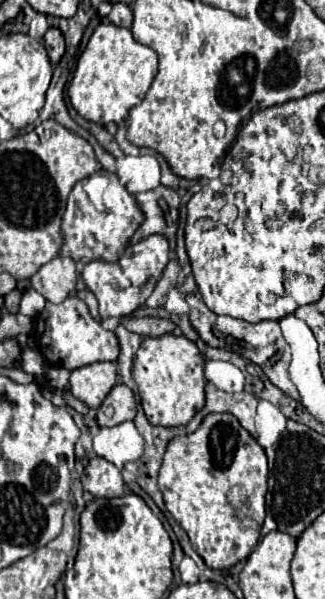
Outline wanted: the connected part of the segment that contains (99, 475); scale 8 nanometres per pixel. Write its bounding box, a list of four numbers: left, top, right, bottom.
[81,457,125,497]

